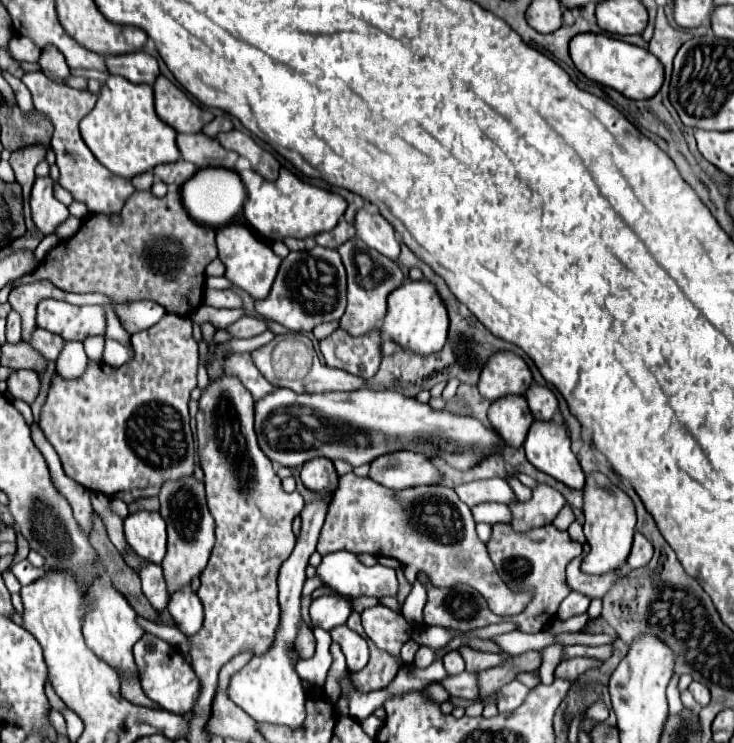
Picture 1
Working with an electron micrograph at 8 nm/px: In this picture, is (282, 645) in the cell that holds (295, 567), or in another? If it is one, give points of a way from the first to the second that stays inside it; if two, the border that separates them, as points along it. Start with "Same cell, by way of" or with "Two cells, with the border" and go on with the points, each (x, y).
Same cell, by way of (291, 609)

